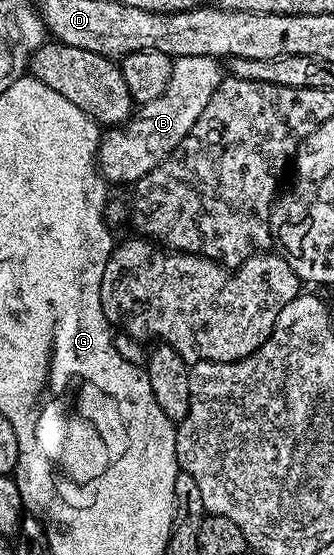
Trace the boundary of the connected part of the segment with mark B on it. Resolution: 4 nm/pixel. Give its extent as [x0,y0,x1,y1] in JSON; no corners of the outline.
[97,56,224,183]

